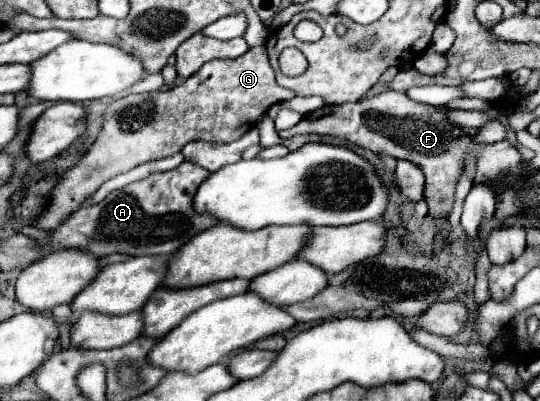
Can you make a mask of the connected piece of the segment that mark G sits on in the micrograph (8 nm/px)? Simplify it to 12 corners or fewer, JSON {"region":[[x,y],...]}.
{"region":[[265,46],[111,102],[33,226],[189,142],[233,142],[277,86]]}

